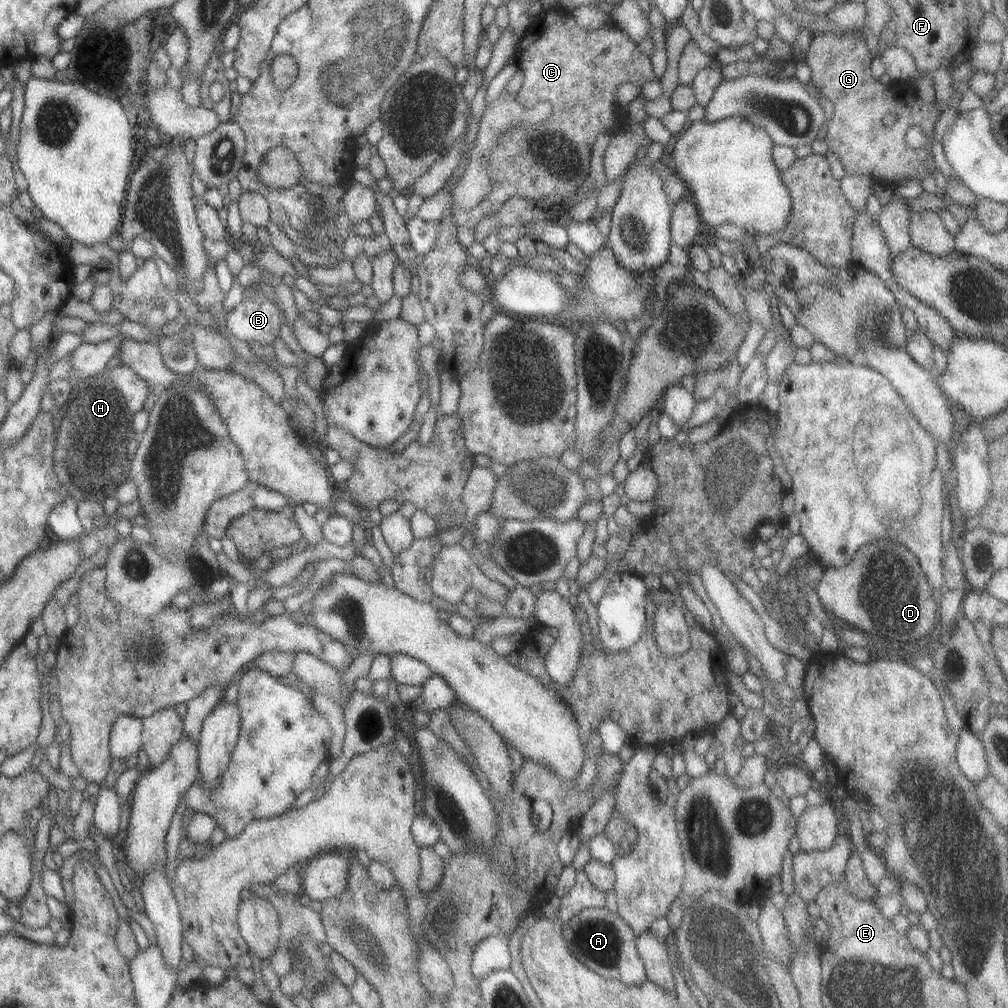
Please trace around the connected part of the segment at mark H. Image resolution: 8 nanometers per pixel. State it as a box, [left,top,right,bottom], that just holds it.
[52,373,137,503]

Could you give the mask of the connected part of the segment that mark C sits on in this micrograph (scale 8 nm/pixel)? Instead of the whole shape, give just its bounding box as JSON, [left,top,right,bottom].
[451,12,654,229]

